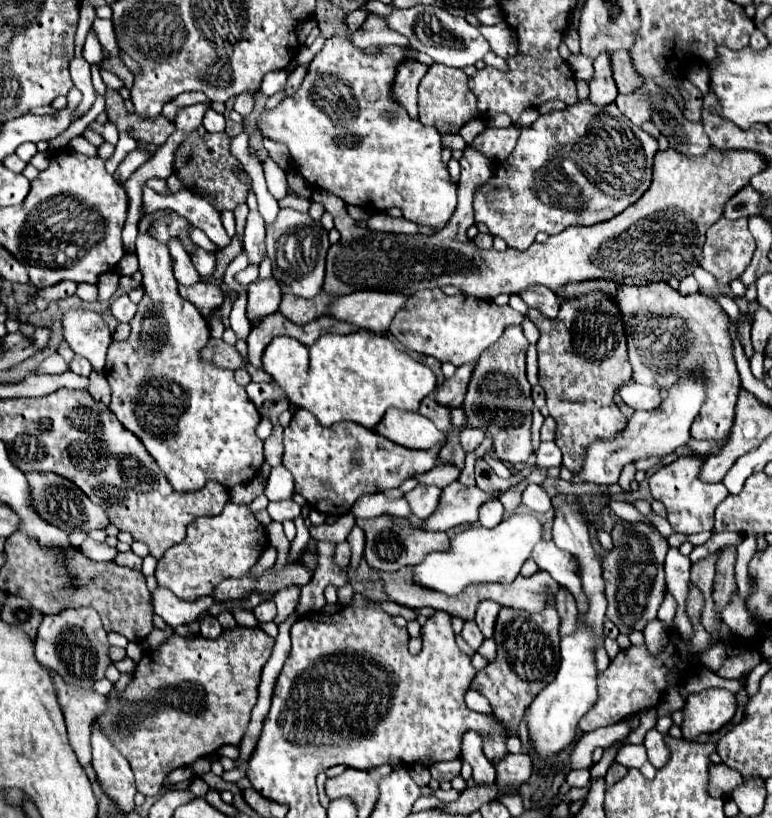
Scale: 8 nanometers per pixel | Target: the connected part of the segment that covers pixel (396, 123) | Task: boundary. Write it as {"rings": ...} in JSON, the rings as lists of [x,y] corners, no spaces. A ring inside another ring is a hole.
{"rings":[[[348,33],[346,37],[328,39],[324,49],[336,49],[336,53],[320,51],[310,63],[310,71],[296,95],[284,99],[276,109],[262,113],[258,129],[262,135],[288,145],[296,171],[310,187],[334,193],[348,205],[370,207],[370,211],[398,207],[408,221],[440,231],[456,211],[456,185],[450,181],[448,167],[440,157],[440,133],[434,127],[410,119],[390,97],[396,67],[402,63],[402,47],[390,45],[378,55],[364,55],[362,49],[350,43]]]}

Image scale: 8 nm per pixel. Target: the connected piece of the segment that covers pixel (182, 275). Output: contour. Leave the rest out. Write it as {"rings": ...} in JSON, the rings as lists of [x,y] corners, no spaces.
{"rings":[[[172,241],[168,245],[168,249],[170,249],[170,255],[174,259],[174,277],[176,277],[176,281],[180,285],[194,285],[196,281],[200,281],[200,275],[198,275],[198,271],[192,265],[190,255],[184,253],[182,243],[180,241]]]}

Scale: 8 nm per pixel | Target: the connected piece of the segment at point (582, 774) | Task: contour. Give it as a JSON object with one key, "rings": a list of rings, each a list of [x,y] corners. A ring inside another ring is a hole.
{"rings":[[[576,769],[576,771],[570,771],[566,775],[566,783],[570,787],[584,787],[584,785],[588,785],[588,781],[590,781],[590,771],[588,769]]]}

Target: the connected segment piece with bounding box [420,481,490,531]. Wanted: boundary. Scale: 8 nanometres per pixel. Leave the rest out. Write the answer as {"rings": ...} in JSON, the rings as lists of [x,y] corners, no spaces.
{"rings":[[[454,481],[442,489],[436,511],[424,519],[420,529],[448,531],[456,525],[474,525],[478,521],[478,509],[486,499],[490,499],[490,495],[478,487],[466,487],[460,481]]]}

